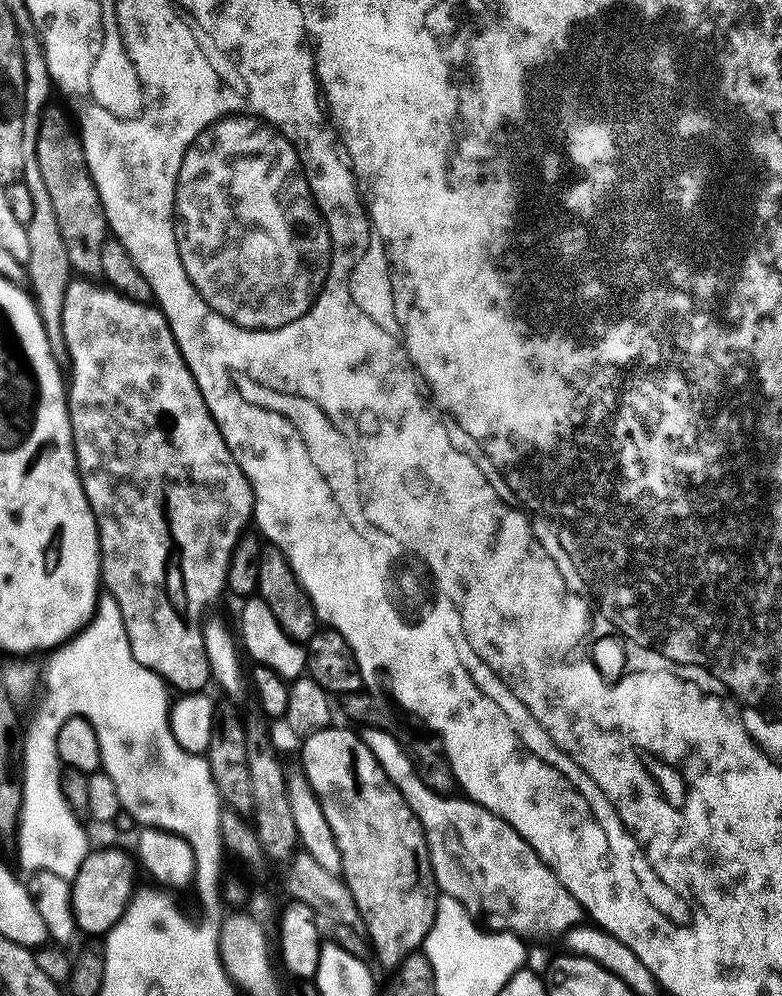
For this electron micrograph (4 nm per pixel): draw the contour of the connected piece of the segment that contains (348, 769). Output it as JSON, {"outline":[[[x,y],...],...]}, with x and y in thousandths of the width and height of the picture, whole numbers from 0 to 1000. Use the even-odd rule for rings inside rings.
{"outline":[[[421,729],[409,731],[404,735],[393,736],[387,740],[389,748],[384,751],[384,767],[389,770],[386,778],[393,783],[394,788],[399,790],[399,796],[407,801],[407,805],[412,809],[412,817],[417,817],[417,825],[422,825],[422,833],[427,837],[427,845],[432,845],[432,857],[435,858],[434,879],[437,881],[440,889],[448,894],[448,898],[453,898],[453,906],[460,915],[460,928],[463,932],[471,935],[471,944],[476,947],[477,954],[481,955],[481,964],[488,971],[496,972],[495,974],[504,974],[514,966],[514,962],[519,962],[526,956],[533,955],[541,949],[542,943],[547,941],[547,935],[552,933],[552,927],[558,921],[560,893],[558,883],[552,877],[552,870],[550,869],[547,846],[542,840],[540,829],[529,817],[529,813],[524,813],[519,801],[514,801],[514,797],[509,797],[509,789],[504,789],[504,785],[499,785],[499,781],[494,781],[488,769],[483,769],[478,757],[473,757],[464,738],[455,736],[454,739],[449,735],[451,732],[449,730],[445,731]]]}

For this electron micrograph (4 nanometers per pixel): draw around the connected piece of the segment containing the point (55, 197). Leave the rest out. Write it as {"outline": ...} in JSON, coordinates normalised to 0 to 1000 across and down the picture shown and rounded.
{"outline":[[[63,106],[51,113],[51,130],[46,136],[49,171],[54,171],[54,183],[59,183],[59,192],[64,194],[93,274],[102,279],[123,279],[130,271],[130,247],[141,239],[138,220],[125,187],[110,167],[102,134],[90,123],[88,113],[78,108]]]}

